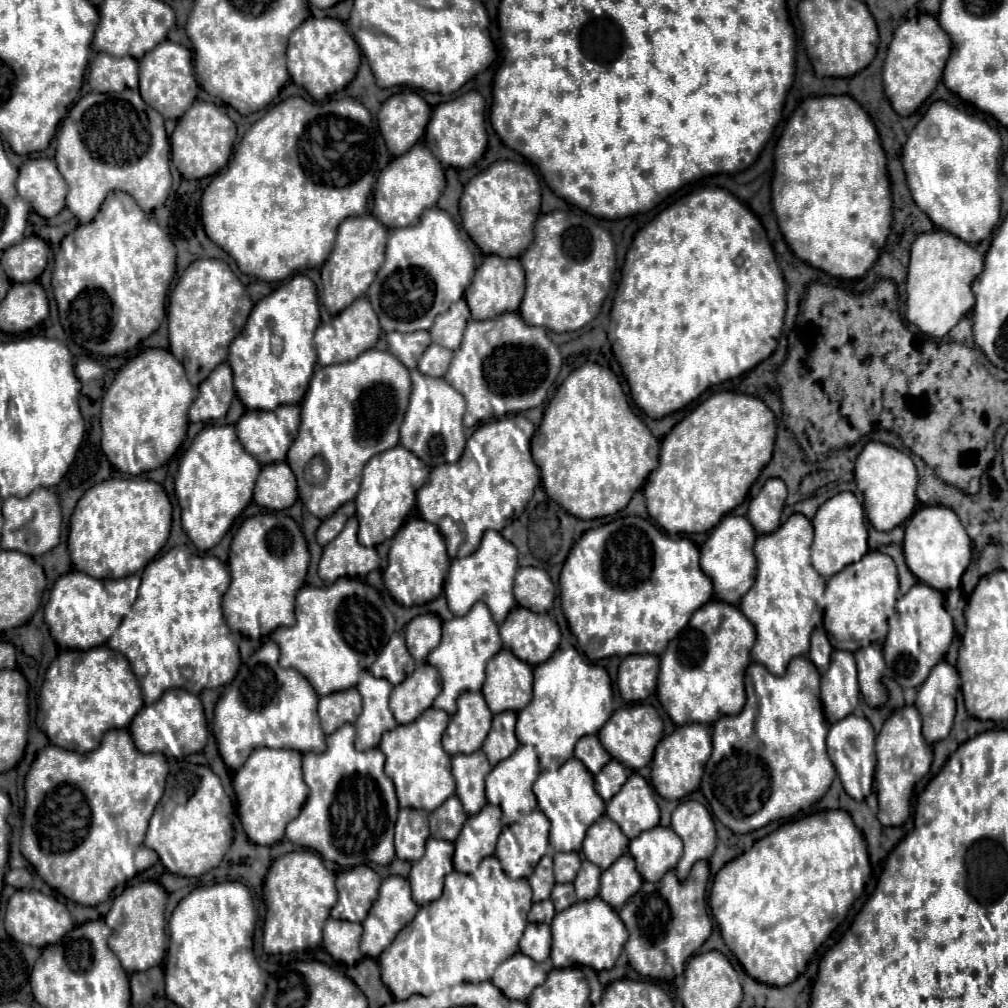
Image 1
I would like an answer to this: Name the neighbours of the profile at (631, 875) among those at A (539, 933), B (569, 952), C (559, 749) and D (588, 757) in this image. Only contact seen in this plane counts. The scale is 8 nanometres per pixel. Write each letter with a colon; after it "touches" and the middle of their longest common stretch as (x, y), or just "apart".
A: apart
B: touches (608, 903)
C: apart
D: apart

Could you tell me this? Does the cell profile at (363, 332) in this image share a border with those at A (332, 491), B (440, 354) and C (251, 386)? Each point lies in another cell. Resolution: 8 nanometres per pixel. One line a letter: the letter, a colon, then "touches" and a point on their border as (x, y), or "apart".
A: touches (345, 361)
B: apart
C: touches (315, 343)

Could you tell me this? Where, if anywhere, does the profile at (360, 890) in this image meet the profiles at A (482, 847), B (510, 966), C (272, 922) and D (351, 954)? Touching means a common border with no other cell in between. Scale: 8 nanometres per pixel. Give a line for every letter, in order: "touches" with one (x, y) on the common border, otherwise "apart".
A: apart
B: apart
C: touches (337, 894)
D: touches (345, 919)

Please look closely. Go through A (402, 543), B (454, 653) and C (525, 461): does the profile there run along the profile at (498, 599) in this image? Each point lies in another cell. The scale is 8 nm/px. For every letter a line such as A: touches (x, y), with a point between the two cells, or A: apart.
A: touches (446, 576)
B: touches (488, 609)
C: touches (479, 543)

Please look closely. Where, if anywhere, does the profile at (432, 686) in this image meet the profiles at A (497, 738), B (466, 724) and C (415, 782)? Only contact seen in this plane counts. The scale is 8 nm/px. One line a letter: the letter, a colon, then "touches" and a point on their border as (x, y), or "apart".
A: apart
B: apart
C: touches (415, 718)

